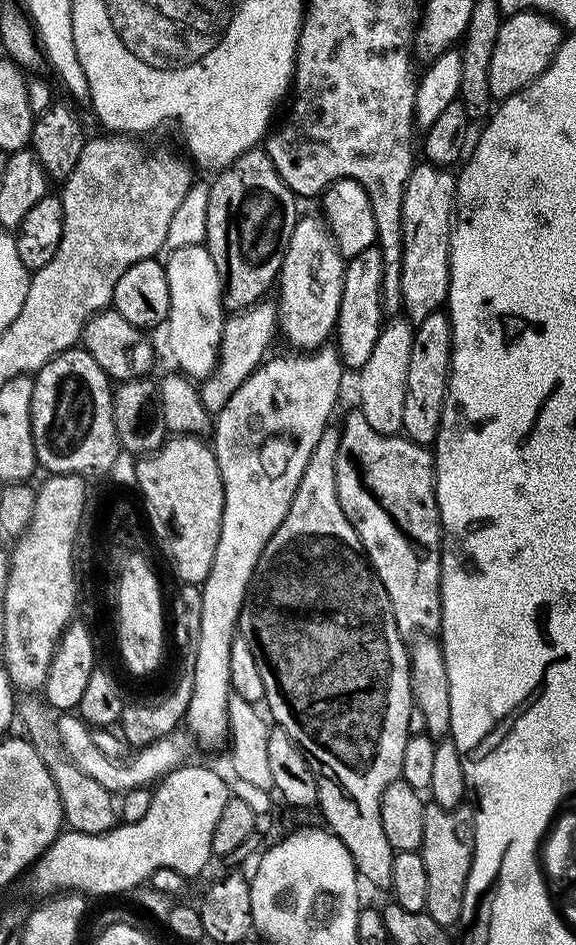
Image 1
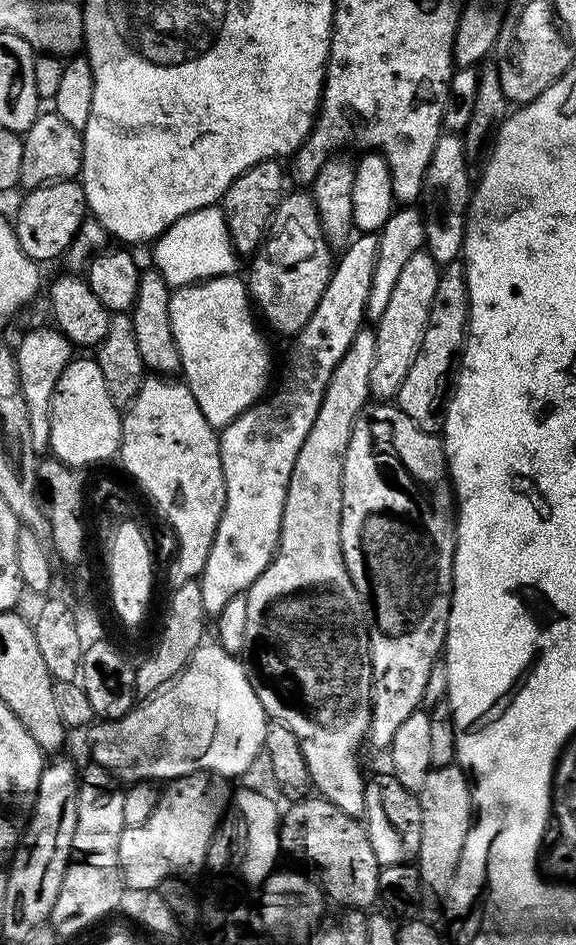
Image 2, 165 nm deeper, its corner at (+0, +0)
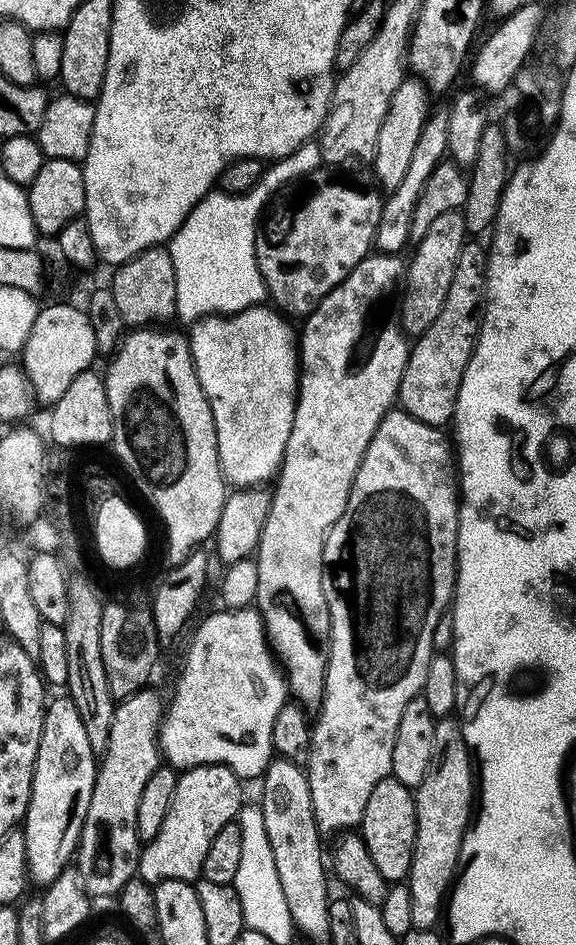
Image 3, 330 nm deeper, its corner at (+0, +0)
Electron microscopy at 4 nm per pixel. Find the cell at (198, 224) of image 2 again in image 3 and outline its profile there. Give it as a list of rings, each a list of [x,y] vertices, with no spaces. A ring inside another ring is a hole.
[[[316,142],[304,144],[294,150],[283,160],[277,160],[271,166],[265,167],[262,178],[248,192],[241,196],[231,196],[229,192],[213,190],[203,196],[194,206],[194,210],[187,213],[180,221],[180,228],[170,241],[170,251],[174,258],[174,278],[178,282],[178,298],[176,299],[176,316],[179,319],[195,322],[204,316],[218,316],[241,312],[247,308],[263,305],[266,300],[264,279],[258,270],[256,261],[256,223],[260,220],[260,211],[264,203],[279,190],[283,184],[312,172],[321,167],[320,145]]]

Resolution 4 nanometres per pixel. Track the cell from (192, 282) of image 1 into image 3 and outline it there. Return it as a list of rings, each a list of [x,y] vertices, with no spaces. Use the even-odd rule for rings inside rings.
[[[257,306],[241,312],[204,316],[187,333],[198,382],[210,402],[218,434],[218,462],[233,489],[264,486],[279,473],[286,442],[294,426],[298,393],[298,336],[275,307]]]

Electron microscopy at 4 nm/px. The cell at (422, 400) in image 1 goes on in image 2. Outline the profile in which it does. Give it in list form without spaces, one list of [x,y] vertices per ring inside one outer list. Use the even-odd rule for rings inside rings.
[[[452,260],[440,269],[438,286],[434,289],[434,303],[430,306],[430,318],[426,318],[426,334],[422,334],[422,342],[418,346],[418,354],[414,354],[414,362],[410,362],[410,371],[406,373],[406,382],[402,382],[402,390],[398,390],[394,401],[397,408],[403,410],[406,418],[410,418],[423,432],[439,433],[444,427],[444,419],[448,413],[450,389],[455,385],[464,354],[464,341],[468,339],[468,283],[464,266],[460,260]]]

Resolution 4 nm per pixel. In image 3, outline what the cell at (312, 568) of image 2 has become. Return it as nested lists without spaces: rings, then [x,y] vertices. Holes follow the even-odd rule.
[[[370,254],[303,321],[304,329],[298,332],[298,393],[294,416],[294,426],[290,430],[290,438],[286,442],[284,460],[280,463],[280,470],[275,477],[276,489],[271,489],[270,510],[266,514],[264,529],[260,535],[260,546],[254,553],[254,559],[258,566],[258,594],[256,595],[255,607],[264,621],[264,631],[267,633],[267,642],[274,649],[275,659],[282,669],[287,681],[287,691],[295,703],[305,709],[312,710],[317,707],[324,693],[324,675],[328,669],[328,654],[326,641],[328,639],[328,627],[330,626],[330,614],[326,606],[326,594],[322,590],[322,554],[324,543],[338,518],[342,518],[342,510],[346,510],[348,495],[354,482],[354,474],[366,454],[366,446],[370,446],[370,438],[374,438],[374,430],[378,430],[378,422],[388,412],[393,411],[400,395],[400,383],[402,374],[406,370],[406,362],[410,351],[410,340],[403,328],[400,326],[400,303],[404,301],[404,281],[406,279],[406,260],[400,254]]]

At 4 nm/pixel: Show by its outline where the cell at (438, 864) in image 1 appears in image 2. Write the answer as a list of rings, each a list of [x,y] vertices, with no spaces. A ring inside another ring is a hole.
[[[453,762],[441,768],[432,767],[418,795],[422,810],[422,842],[414,863],[420,869],[425,891],[423,907],[428,909],[441,903],[456,877],[462,846],[466,846],[466,834],[471,830],[474,819],[472,785],[459,764]]]

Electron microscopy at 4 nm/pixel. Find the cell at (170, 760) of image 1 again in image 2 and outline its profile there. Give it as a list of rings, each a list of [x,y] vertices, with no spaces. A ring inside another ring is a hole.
[[[205,642],[196,648],[194,654],[191,655],[190,662],[187,663],[180,675],[176,677],[171,684],[162,688],[155,696],[149,697],[135,705],[131,711],[120,720],[100,720],[93,723],[87,729],[88,744],[92,747],[91,759],[95,763],[101,764],[107,772],[111,772],[113,776],[124,782],[133,780],[151,780],[153,782],[171,782],[178,777],[190,776],[195,772],[210,771],[215,775],[221,775],[225,778],[240,778],[243,772],[250,767],[251,762],[256,758],[257,754],[263,751],[266,726],[268,725],[268,715],[264,707],[260,703],[257,692],[253,688],[251,675],[242,666],[240,658],[233,653],[226,651],[216,642]]]

